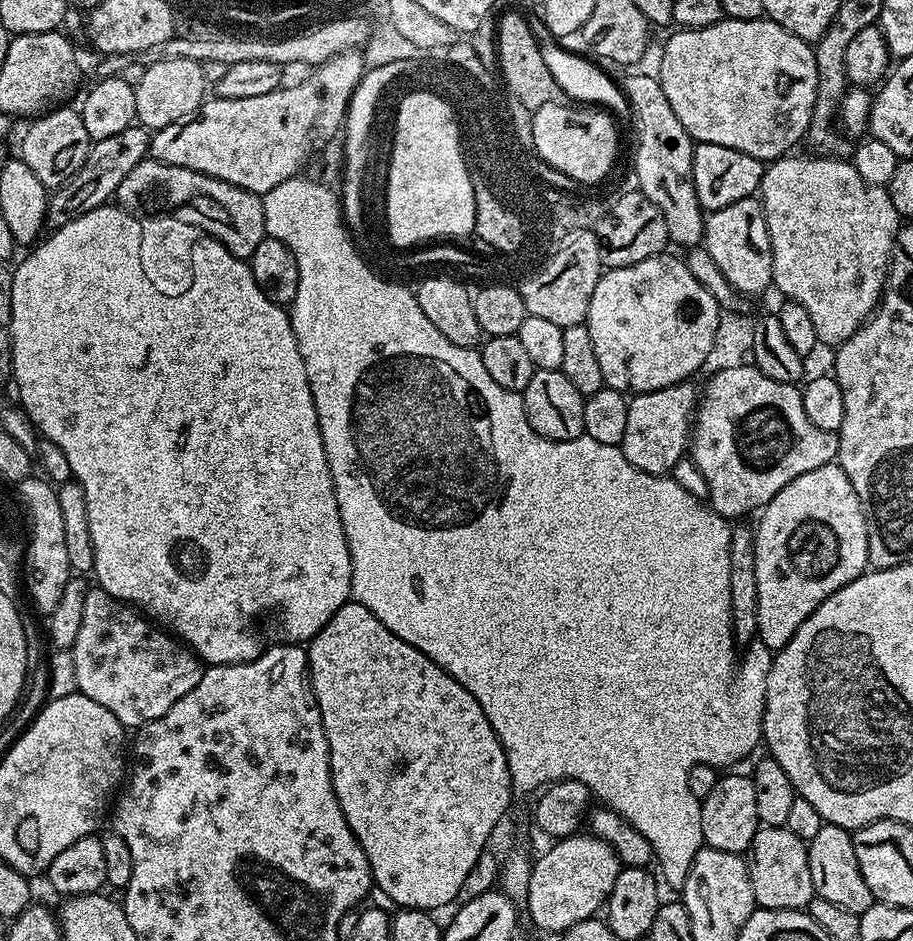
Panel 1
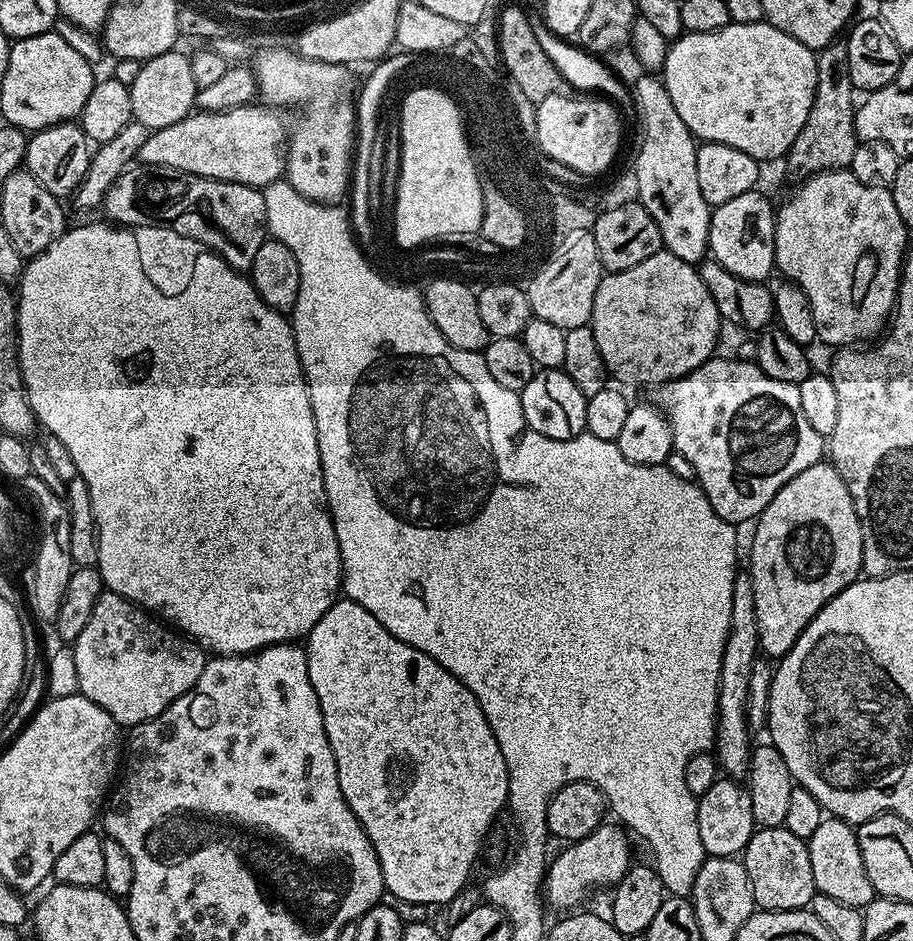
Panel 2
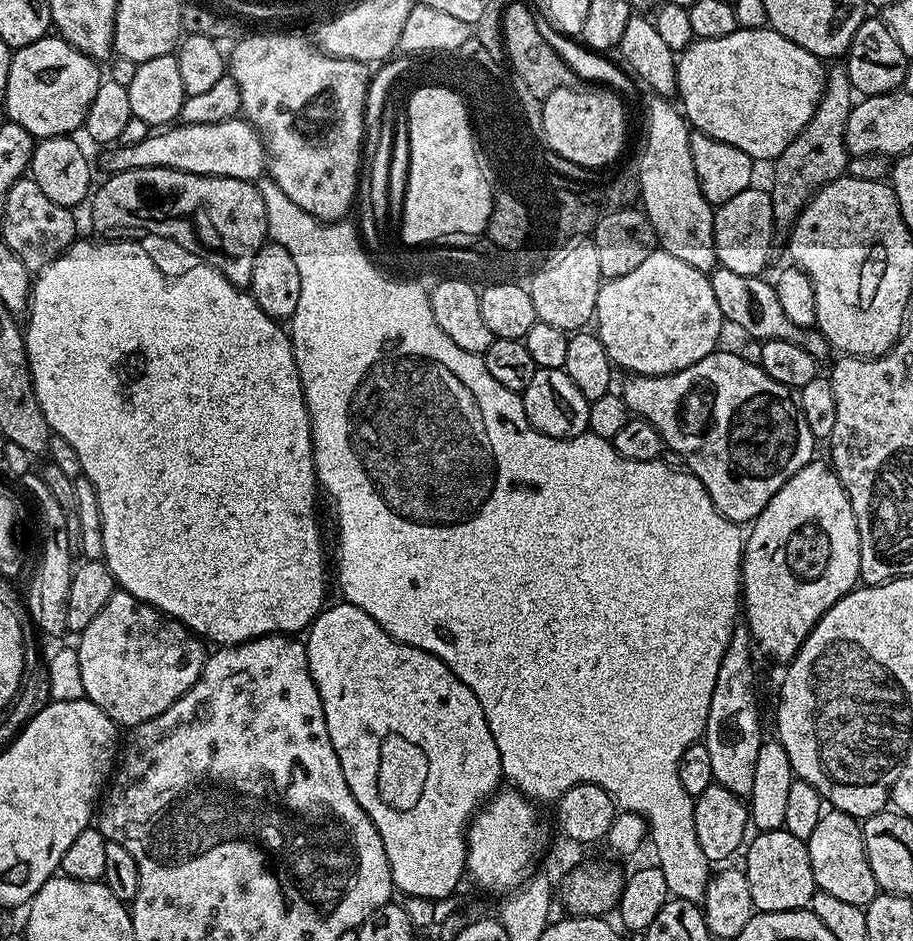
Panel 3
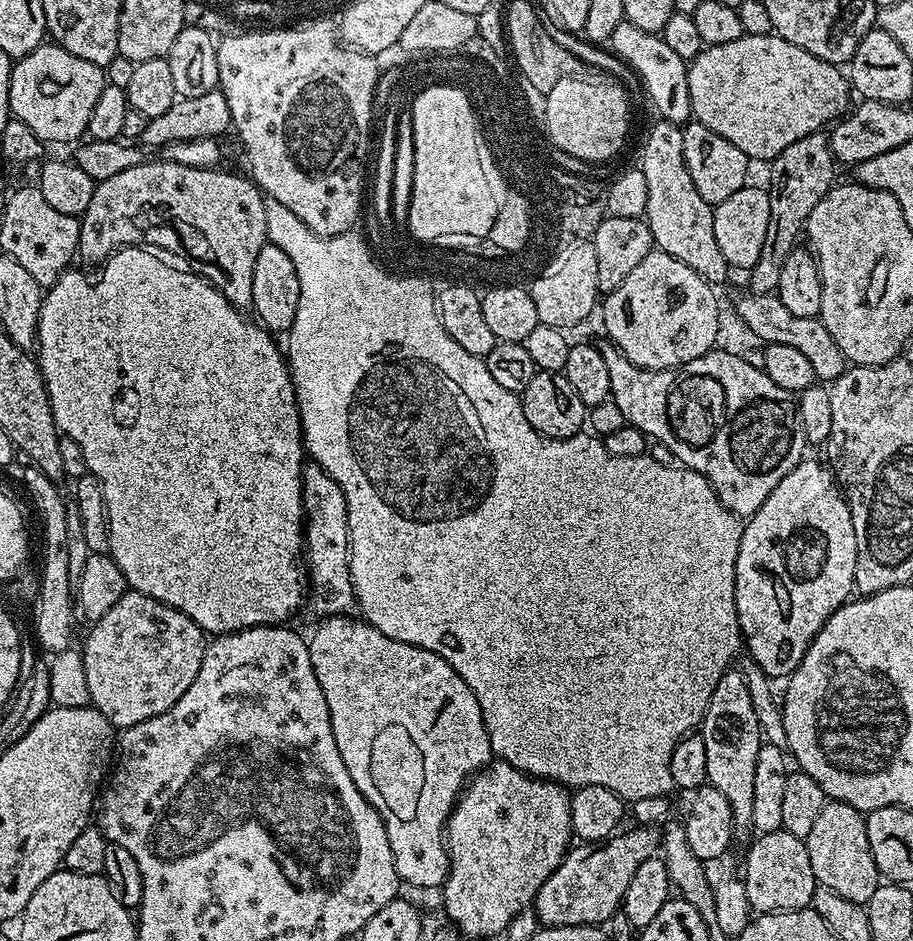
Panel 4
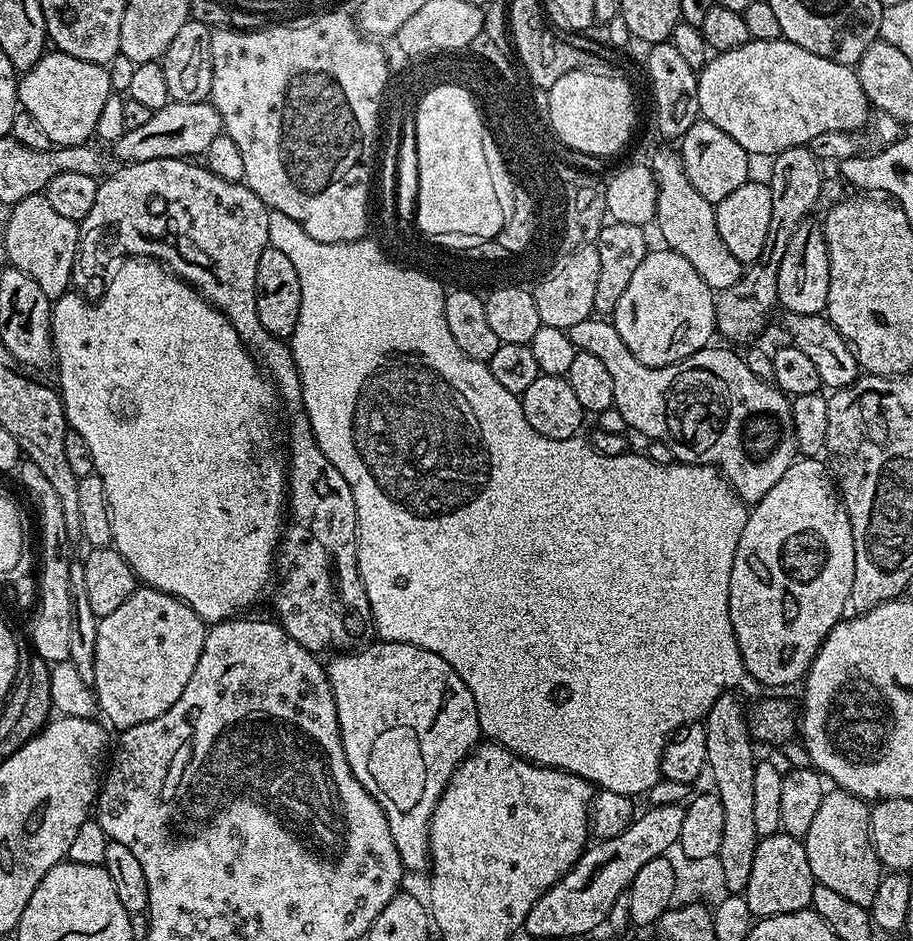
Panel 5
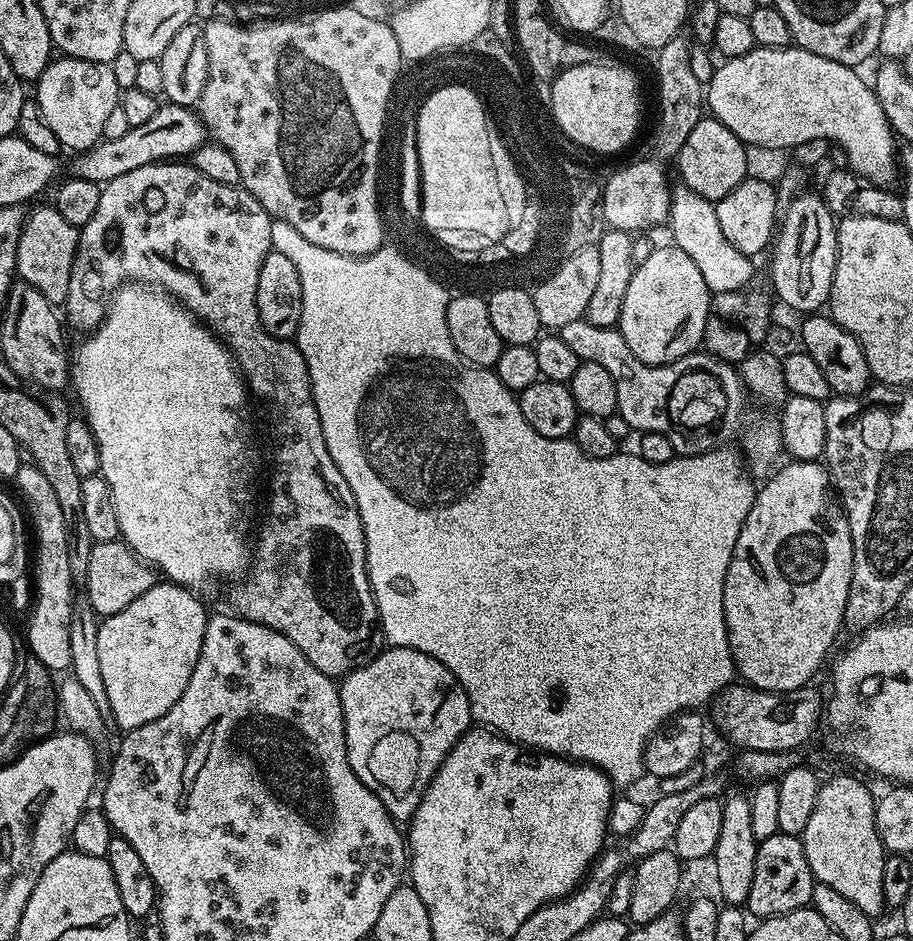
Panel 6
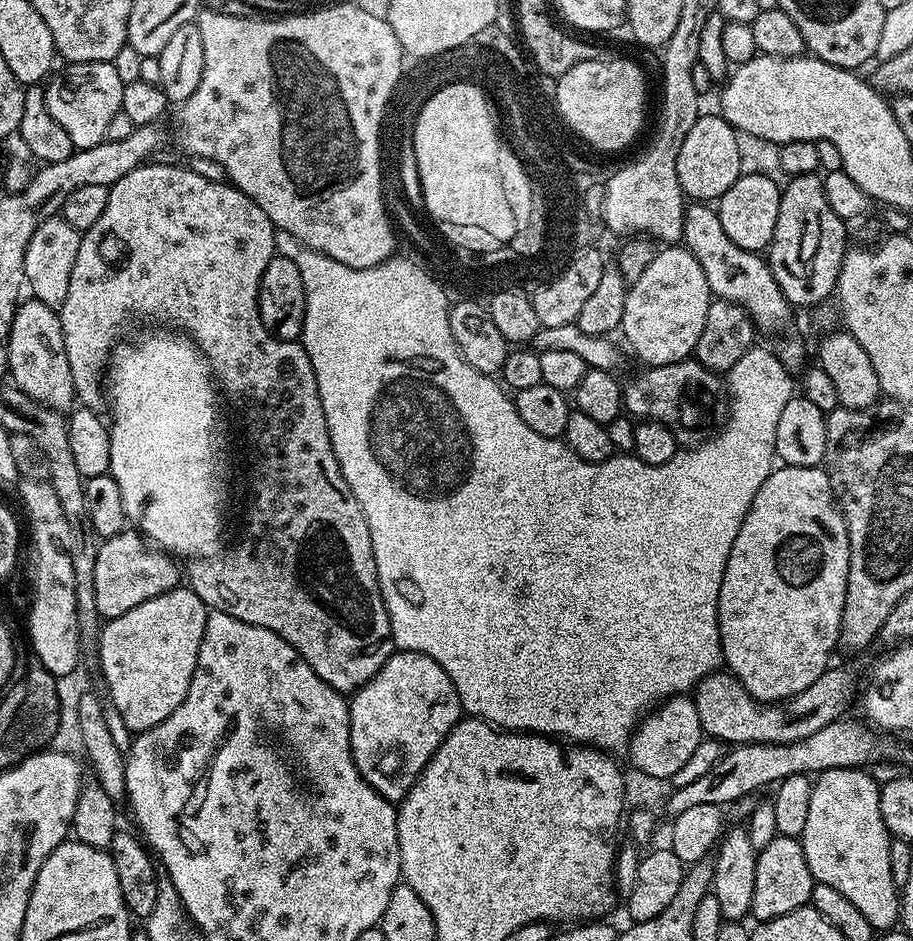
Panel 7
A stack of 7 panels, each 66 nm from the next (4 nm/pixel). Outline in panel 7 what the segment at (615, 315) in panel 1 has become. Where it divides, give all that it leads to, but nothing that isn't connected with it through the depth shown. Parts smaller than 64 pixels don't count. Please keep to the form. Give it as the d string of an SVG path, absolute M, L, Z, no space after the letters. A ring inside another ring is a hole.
M684 246L661 247L654 262L642 270L642 278L631 281L619 331L624 332L629 346L645 365L657 368L687 360L696 351L698 334L706 326L706 310L713 299L706 274L694 254Z

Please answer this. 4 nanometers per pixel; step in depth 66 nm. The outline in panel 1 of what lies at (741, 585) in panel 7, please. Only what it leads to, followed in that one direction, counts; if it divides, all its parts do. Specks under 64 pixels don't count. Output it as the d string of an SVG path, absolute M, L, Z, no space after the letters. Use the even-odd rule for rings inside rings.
M836 462L826 466L818 466L798 478L794 478L794 482L790 482L782 490L778 490L778 494L774 494L772 501L764 505L759 516L760 521L754 524L756 537L754 566L758 574L758 640L763 647L779 650L790 642L790 638L794 638L798 626L802 626L802 622L806 622L806 618L810 618L810 614L814 614L814 610L823 600L830 598L830 594L834 594L842 586L846 586L864 575L869 567L868 517L864 515L864 503L858 498L858 494L854 494L854 486L850 486L850 478L846 478L846 474Z

